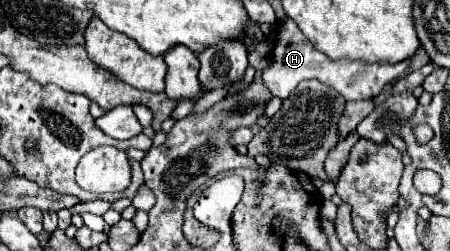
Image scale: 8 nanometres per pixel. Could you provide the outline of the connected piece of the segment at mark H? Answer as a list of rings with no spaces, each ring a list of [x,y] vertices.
[[[287,20],[279,26],[277,44],[273,48],[271,66],[263,72],[263,84],[269,88],[269,94],[273,98],[285,98],[285,94],[293,92],[293,86],[301,80],[319,80],[321,84],[329,86],[337,94],[341,94],[345,100],[365,100],[371,96],[377,96],[387,84],[397,80],[409,66],[409,60],[399,64],[385,64],[385,66],[373,66],[365,62],[349,62],[345,58],[341,60],[329,60],[325,54],[313,48],[313,44],[301,34],[297,24],[293,20]]]

